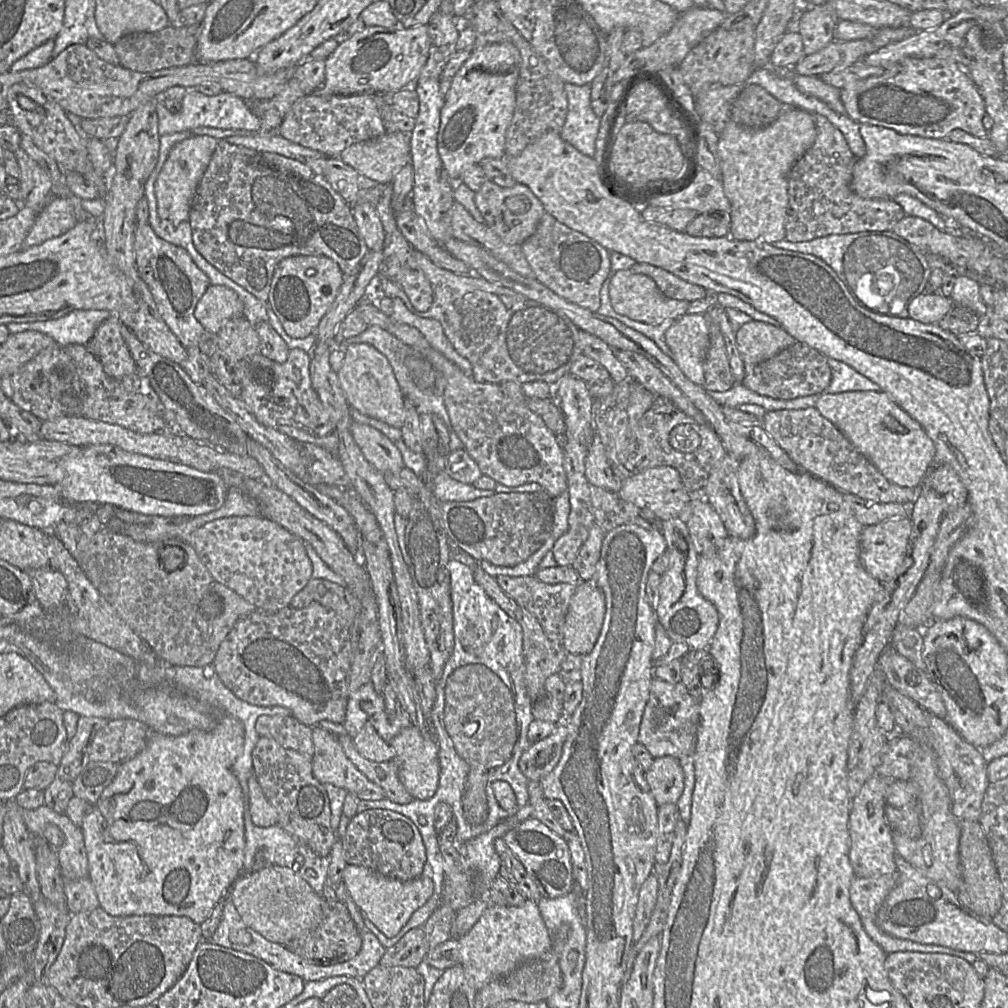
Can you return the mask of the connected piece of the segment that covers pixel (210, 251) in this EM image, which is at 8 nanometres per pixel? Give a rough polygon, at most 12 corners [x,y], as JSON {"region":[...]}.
{"region":[[219,141],[188,221],[263,302],[284,258],[344,276],[352,206],[296,159]]}

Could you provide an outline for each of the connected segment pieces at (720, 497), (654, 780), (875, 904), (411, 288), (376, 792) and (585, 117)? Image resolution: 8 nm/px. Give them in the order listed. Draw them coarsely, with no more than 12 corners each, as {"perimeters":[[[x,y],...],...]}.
{"perimeters":[[[727,452],[701,496],[729,535],[747,539],[755,522],[741,495],[739,460]],[[679,759],[654,760],[645,773],[657,806],[684,790]],[[897,872],[854,874],[850,902],[867,934],[887,954],[951,954],[970,964],[978,954],[894,937],[876,924]],[[385,185],[377,213],[385,232],[383,277],[427,312],[434,292],[410,264],[411,248],[396,225],[393,188]],[[313,727],[313,774],[361,800],[385,791],[345,755],[336,735]],[[564,83],[560,136],[593,157],[600,118],[590,85]]]}

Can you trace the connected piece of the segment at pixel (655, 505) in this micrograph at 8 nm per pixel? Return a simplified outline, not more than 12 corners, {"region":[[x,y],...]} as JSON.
{"region":[[669,466],[622,480],[617,494],[662,520],[689,519],[698,497]]}

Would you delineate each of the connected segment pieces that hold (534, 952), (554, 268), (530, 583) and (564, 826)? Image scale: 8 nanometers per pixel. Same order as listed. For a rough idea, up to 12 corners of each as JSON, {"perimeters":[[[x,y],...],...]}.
{"perimeters":[[[536,901],[489,904],[424,961],[462,966],[479,990],[541,957],[552,934]],[[546,212],[520,246],[537,281],[598,312],[606,248]],[[497,576],[509,597],[562,643],[577,584]],[[528,783],[531,817],[565,840],[578,840],[563,803]]]}

